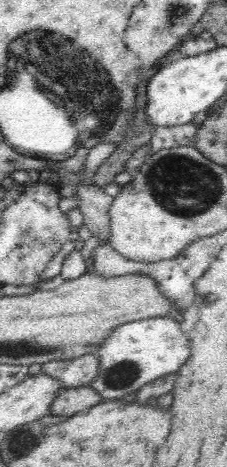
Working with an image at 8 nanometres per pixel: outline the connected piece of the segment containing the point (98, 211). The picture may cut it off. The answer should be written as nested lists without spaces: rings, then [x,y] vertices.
[[[94,182],[80,185],[77,190],[77,207],[83,215],[83,223],[90,229],[92,235],[100,240],[100,244],[110,244],[110,204],[114,201]]]

